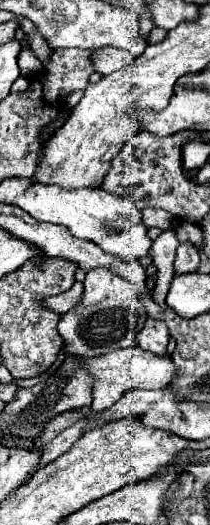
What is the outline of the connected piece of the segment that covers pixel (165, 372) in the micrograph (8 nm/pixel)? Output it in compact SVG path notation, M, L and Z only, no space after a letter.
M138 346L126 350L112 350L98 358L88 358L84 362L84 368L94 376L94 392L92 392L94 412L110 408L120 398L120 394L130 388L168 388L168 384L172 384L172 380L176 378L176 366L168 354L164 356L150 354L146 350L140 350Z

